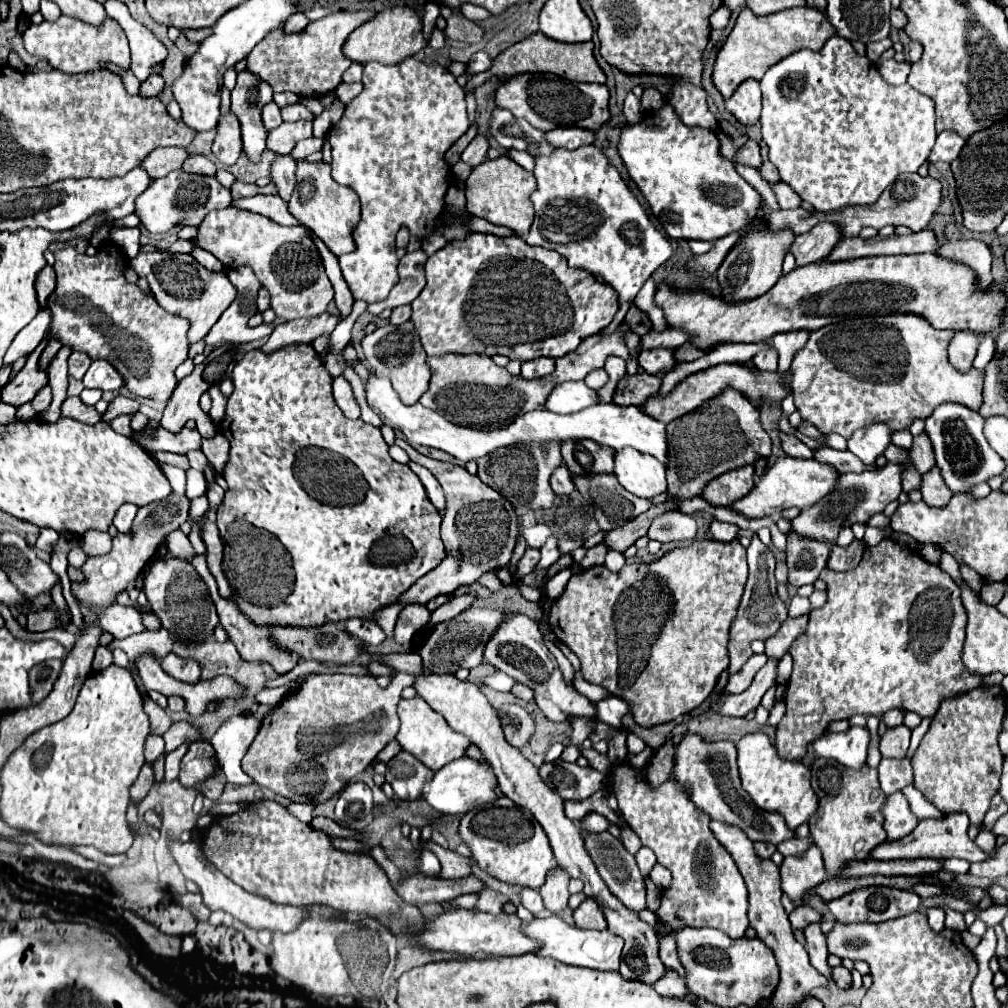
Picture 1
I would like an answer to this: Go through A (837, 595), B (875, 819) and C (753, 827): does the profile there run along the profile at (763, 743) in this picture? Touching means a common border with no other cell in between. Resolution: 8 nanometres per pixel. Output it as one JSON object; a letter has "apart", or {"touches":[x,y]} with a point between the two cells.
{"A":{"touches":[781,757]},"B":{"touches":[814,793]},"C":{"touches":[750,796]}}

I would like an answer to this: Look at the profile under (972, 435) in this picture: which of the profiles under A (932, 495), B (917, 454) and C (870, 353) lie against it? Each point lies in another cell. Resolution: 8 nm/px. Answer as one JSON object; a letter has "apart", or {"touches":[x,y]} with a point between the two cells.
{"A":{"touches":[944,481]},"B":{"touches":[932,447]},"C":{"touches":[952,402]}}

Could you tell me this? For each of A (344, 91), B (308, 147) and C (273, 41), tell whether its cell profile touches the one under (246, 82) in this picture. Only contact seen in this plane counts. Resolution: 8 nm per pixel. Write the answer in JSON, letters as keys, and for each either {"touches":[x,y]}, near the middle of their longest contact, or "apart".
{"A":"apart","B":"apart","C":{"touches":[260,79]}}

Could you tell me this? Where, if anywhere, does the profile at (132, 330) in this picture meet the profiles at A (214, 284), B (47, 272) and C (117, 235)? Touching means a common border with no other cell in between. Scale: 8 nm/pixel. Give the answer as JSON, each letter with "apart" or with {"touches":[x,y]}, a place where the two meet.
{"A":{"touches":[172,314]},"B":{"touches":[54,288]},"C":{"touches":[121,250]}}

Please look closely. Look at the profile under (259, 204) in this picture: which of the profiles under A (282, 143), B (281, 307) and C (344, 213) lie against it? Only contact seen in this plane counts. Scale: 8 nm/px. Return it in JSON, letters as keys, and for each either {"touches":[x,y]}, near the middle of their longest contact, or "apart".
{"A":"apart","B":{"touches":[265,216]},"C":{"touches":[293,215]}}

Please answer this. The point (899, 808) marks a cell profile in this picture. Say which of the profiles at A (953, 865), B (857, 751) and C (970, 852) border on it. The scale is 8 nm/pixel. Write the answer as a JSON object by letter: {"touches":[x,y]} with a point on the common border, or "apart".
{"A":"apart","B":"apart","C":{"touches":[905,835]}}

